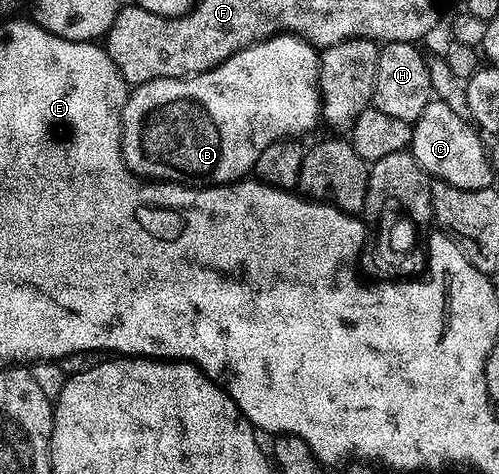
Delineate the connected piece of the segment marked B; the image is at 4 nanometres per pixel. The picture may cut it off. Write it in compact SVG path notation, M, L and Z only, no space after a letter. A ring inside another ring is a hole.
M234 53L224 63L214 69L202 72L201 75L190 75L186 79L155 79L145 83L137 83L131 88L128 100L120 113L120 144L124 150L124 160L134 174L149 181L165 183L182 183L197 187L219 187L222 183L234 183L253 174L258 157L262 157L262 149L279 139L291 139L303 136L303 131L312 131L316 122L322 119L322 92L320 90L320 67L244 67L244 54ZM208 111L212 111L212 119L216 119L216 127L208 127Z

